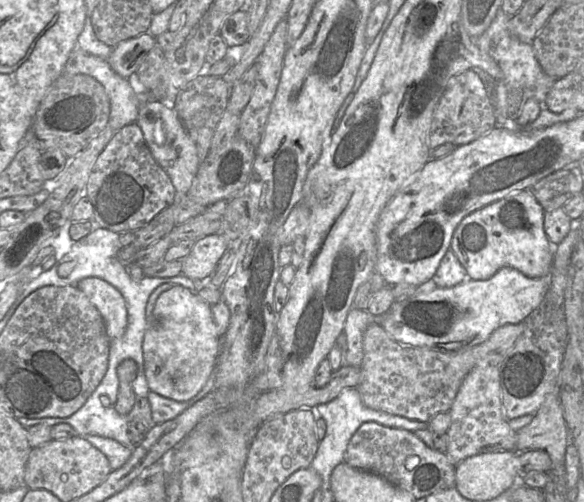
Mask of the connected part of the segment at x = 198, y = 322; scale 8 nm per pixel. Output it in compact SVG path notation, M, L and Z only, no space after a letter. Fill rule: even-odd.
M183 286L163 292L155 303L142 350L145 376L152 392L176 401L195 397L218 365L219 339L207 303Z

